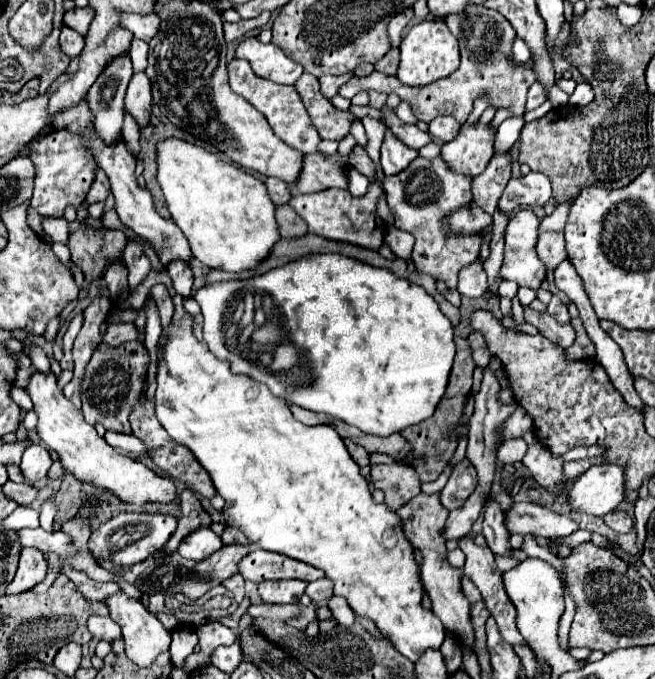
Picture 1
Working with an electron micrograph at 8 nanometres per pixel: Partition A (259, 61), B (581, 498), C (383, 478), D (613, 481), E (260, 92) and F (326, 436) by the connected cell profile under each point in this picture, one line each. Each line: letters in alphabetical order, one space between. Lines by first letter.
A
B D
C
E
F

